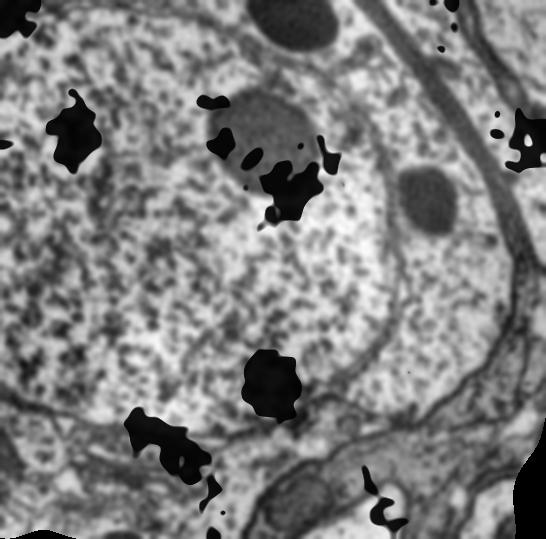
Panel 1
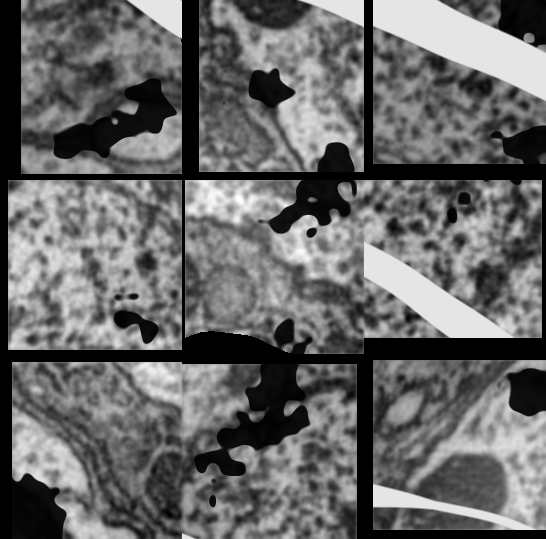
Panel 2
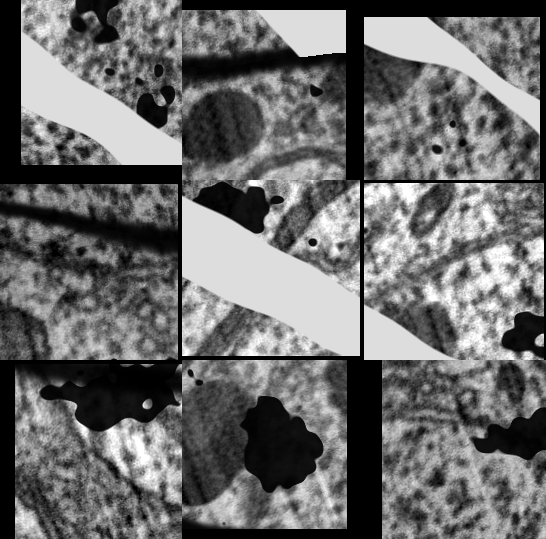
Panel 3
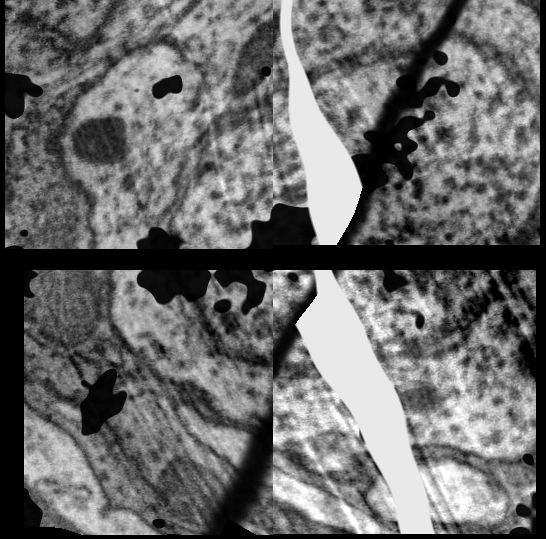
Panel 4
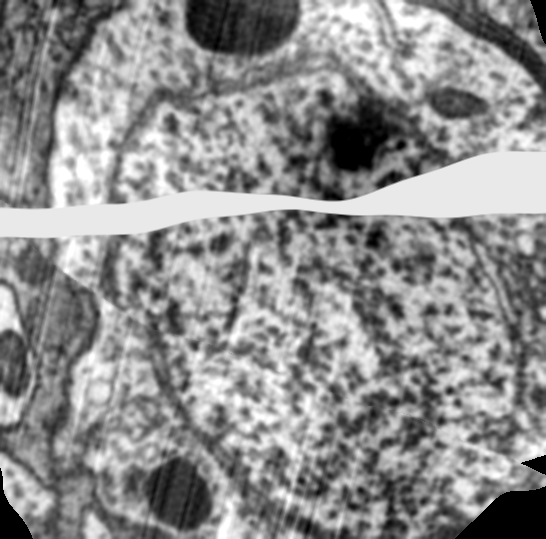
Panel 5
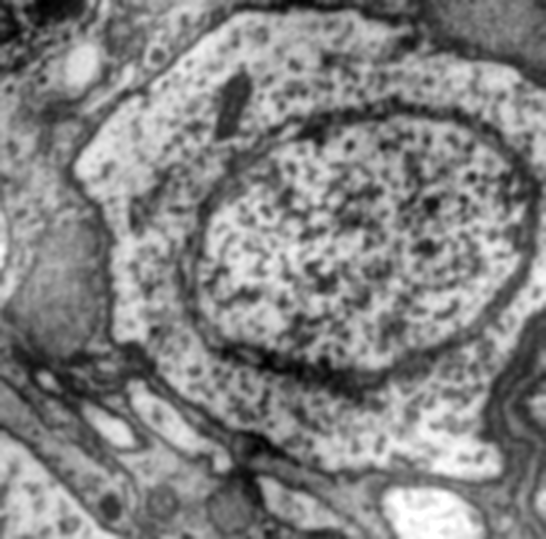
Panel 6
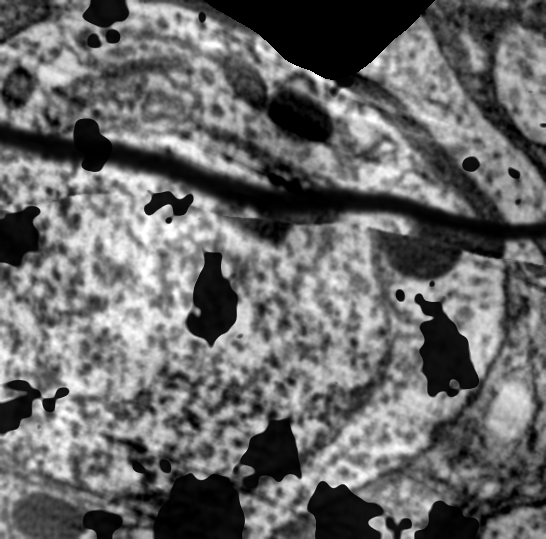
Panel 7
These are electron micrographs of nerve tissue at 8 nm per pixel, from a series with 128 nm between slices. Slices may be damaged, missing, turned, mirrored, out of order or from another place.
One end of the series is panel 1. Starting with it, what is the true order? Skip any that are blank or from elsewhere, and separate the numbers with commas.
1, 7, 3, 5, 2, 4, 6

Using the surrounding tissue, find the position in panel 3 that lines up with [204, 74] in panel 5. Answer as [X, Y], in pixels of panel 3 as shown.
[255, 490]

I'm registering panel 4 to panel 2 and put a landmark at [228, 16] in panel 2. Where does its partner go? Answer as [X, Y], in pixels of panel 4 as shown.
[50, 177]

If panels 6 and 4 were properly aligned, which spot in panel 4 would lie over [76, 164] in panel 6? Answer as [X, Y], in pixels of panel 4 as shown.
[81, 120]

